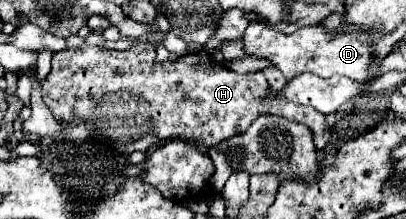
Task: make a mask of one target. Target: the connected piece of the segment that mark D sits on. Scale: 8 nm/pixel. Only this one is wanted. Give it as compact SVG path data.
M249 23L243 33L243 49L247 57L267 59L289 79L305 71L321 77L347 75L351 79L365 79L365 75L369 75L369 67L375 63L375 59L369 55L369 35L365 31L357 31L355 27L349 27L349 33L335 33L313 25L285 35L273 31L265 23Z

